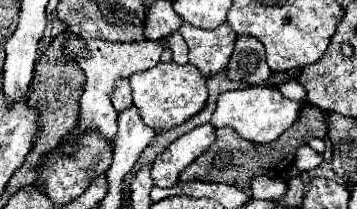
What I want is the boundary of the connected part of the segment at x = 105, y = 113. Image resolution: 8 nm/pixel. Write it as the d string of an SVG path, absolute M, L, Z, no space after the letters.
M172 33L168 37L164 37L162 43L156 41L136 41L136 43L110 43L104 39L82 39L78 35L70 35L66 45L64 45L64 53L74 57L78 61L78 65L82 67L82 71L86 73L86 85L84 85L84 95L80 101L80 119L76 129L72 131L70 137L80 135L84 131L88 131L90 127L98 127L100 135L106 137L108 141L114 139L116 135L116 109L110 101L110 95L114 91L114 83L118 79L126 79L134 73L152 69L156 65L156 49L160 51L162 45L168 45L174 53L174 61L178 61L180 65L188 63L188 47L186 41L180 33Z

